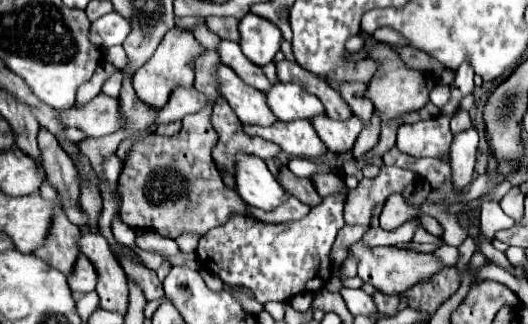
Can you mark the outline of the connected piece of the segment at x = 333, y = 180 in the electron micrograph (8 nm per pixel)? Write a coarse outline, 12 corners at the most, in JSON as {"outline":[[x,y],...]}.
{"outline":[[336,173],[314,175],[322,197],[340,191],[346,199],[348,187]]}

